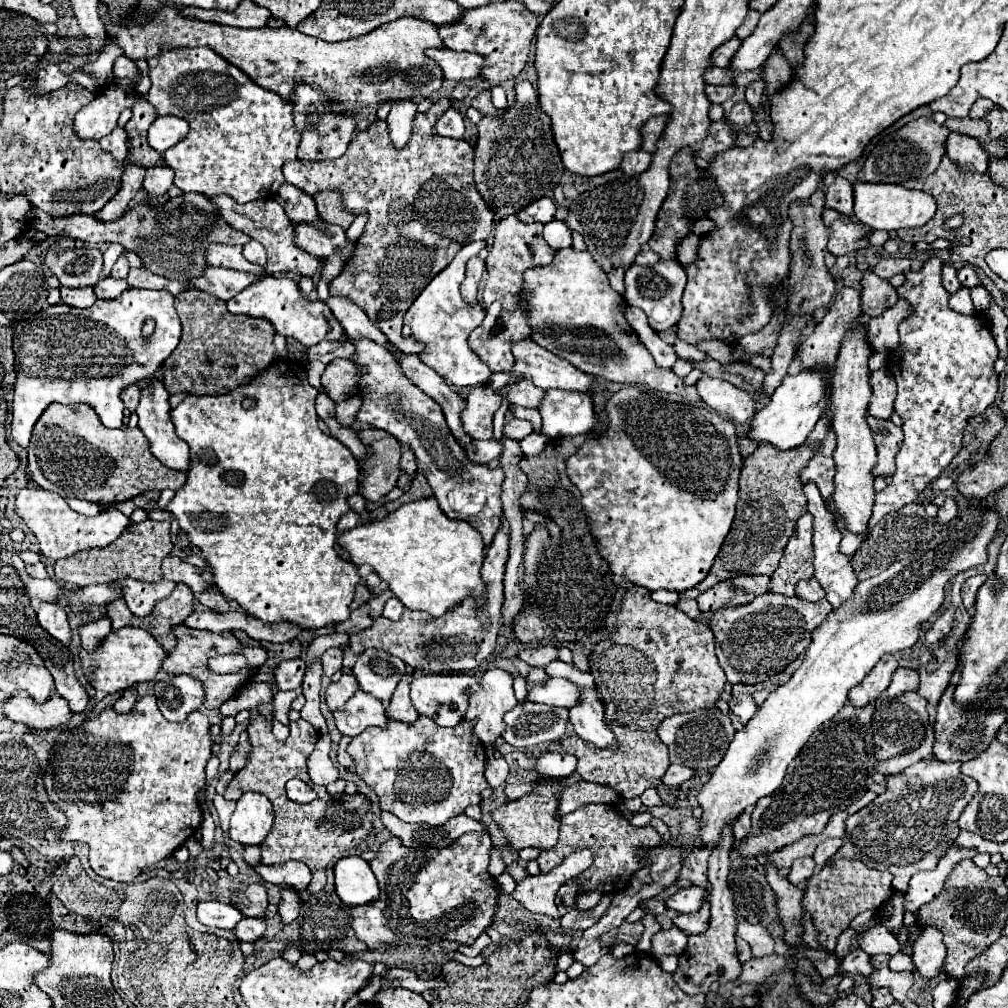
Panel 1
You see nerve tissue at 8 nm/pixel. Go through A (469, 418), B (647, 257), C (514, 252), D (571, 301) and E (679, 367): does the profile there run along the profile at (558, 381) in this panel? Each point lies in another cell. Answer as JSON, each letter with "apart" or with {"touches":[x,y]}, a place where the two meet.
{"A":{"touches":[491,388]},"B":"apart","C":{"touches":[513,355]},"D":{"touches":[562,358]},"E":"apart"}

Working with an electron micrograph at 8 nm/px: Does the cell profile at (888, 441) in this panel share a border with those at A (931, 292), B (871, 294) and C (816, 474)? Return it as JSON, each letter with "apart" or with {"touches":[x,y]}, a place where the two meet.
{"A":{"touches":[897,452]},"B":"apart","C":"apart"}

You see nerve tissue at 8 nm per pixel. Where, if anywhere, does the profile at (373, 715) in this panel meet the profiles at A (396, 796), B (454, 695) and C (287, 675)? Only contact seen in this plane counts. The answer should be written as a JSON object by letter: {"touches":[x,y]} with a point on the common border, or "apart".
{"A":{"touches":[371,727]},"B":"apart","C":"apart"}

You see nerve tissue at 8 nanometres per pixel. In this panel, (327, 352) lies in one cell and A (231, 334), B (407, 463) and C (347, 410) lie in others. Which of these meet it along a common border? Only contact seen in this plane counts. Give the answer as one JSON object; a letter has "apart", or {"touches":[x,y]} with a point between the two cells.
{"A":"apart","B":"apart","C":"apart"}

